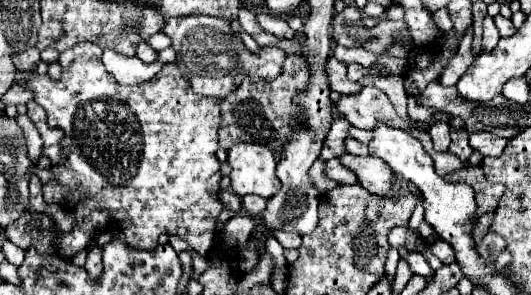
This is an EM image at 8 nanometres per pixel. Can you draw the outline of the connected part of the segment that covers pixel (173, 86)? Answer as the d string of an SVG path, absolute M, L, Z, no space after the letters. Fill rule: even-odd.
M96 58L76 60L60 80L50 80L36 72L28 72L28 80L24 80L26 74L18 72L18 76L18 82L34 90L36 102L48 114L48 124L58 126L64 136L74 138L74 144L62 144L66 162L54 166L54 178L44 184L44 200L48 204L60 204L76 218L74 230L70 234L60 234L62 256L70 258L80 250L86 250L92 232L100 228L122 230L128 246L136 250L152 250L158 246L160 234L172 234L188 242L200 256L206 256L212 248L216 218L224 208L218 200L222 174L216 158L216 150L220 148L220 98L196 94L176 64L164 64L160 74L136 86L118 84Z

